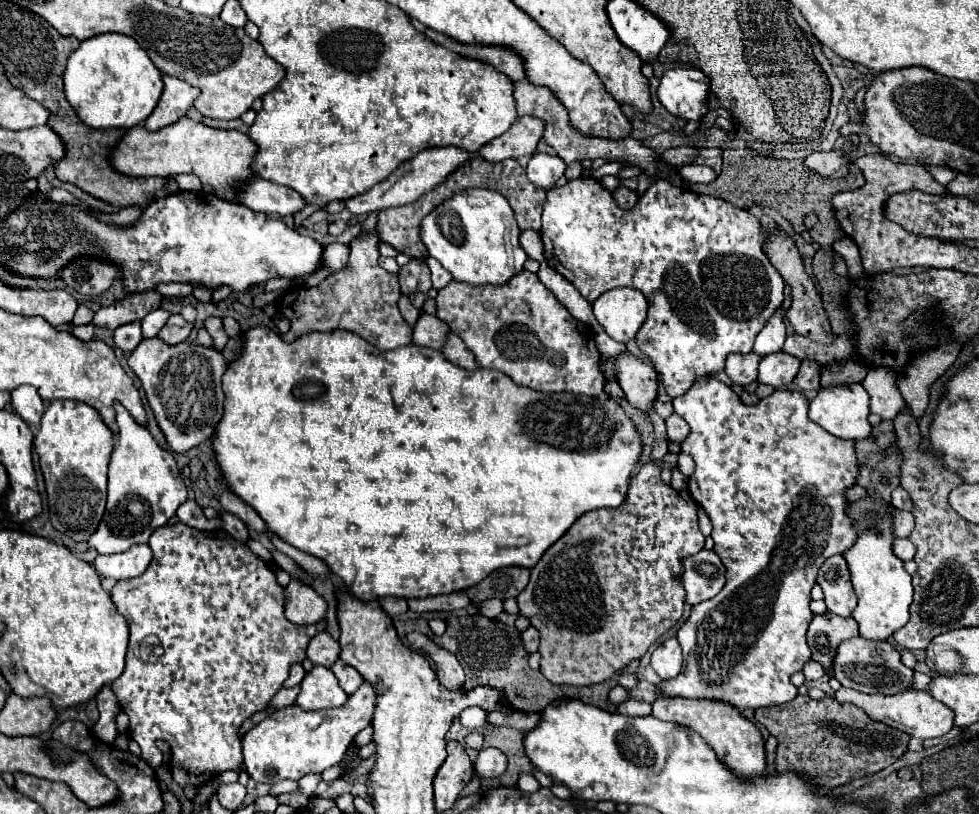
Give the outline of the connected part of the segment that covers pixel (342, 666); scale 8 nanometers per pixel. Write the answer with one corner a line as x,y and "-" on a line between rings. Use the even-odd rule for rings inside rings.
337,660
337,662
331,666
331,670
333,670
333,674
337,676
339,686
343,688
345,694
353,694
353,692
363,684
361,674
357,674
351,666
347,666
347,664
341,662
341,660

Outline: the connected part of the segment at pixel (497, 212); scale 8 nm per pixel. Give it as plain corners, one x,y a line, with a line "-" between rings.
465,188
453,194
449,200
433,208
421,222
421,242
427,246
429,256
439,260
447,272
453,274
453,280
465,280
473,286
477,284
505,284
513,274
523,270
527,254
519,244
519,226
515,222
513,208
507,198
489,188

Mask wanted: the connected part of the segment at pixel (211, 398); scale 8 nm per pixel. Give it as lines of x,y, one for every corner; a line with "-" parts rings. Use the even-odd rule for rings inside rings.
143,338
129,356
131,370
141,378
149,406
173,452
187,452
215,434
223,418
225,392
221,378
227,370
227,360
219,350
199,346
197,342
165,344
161,338

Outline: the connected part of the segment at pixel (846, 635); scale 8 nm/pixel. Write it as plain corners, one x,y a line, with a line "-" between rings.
829,610
825,614
815,614
807,630
807,644
813,654
811,658
819,662
827,674
831,674
837,644
855,636
859,636
859,632
853,618
843,618

